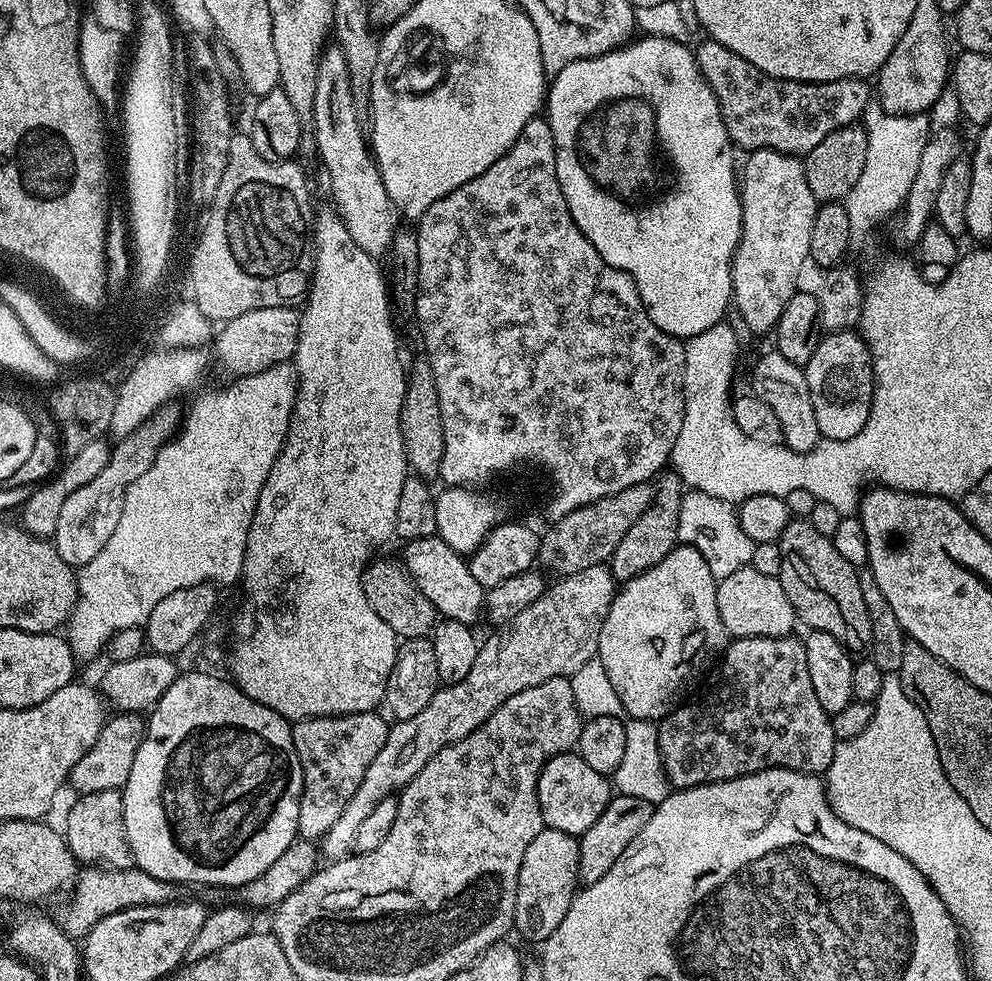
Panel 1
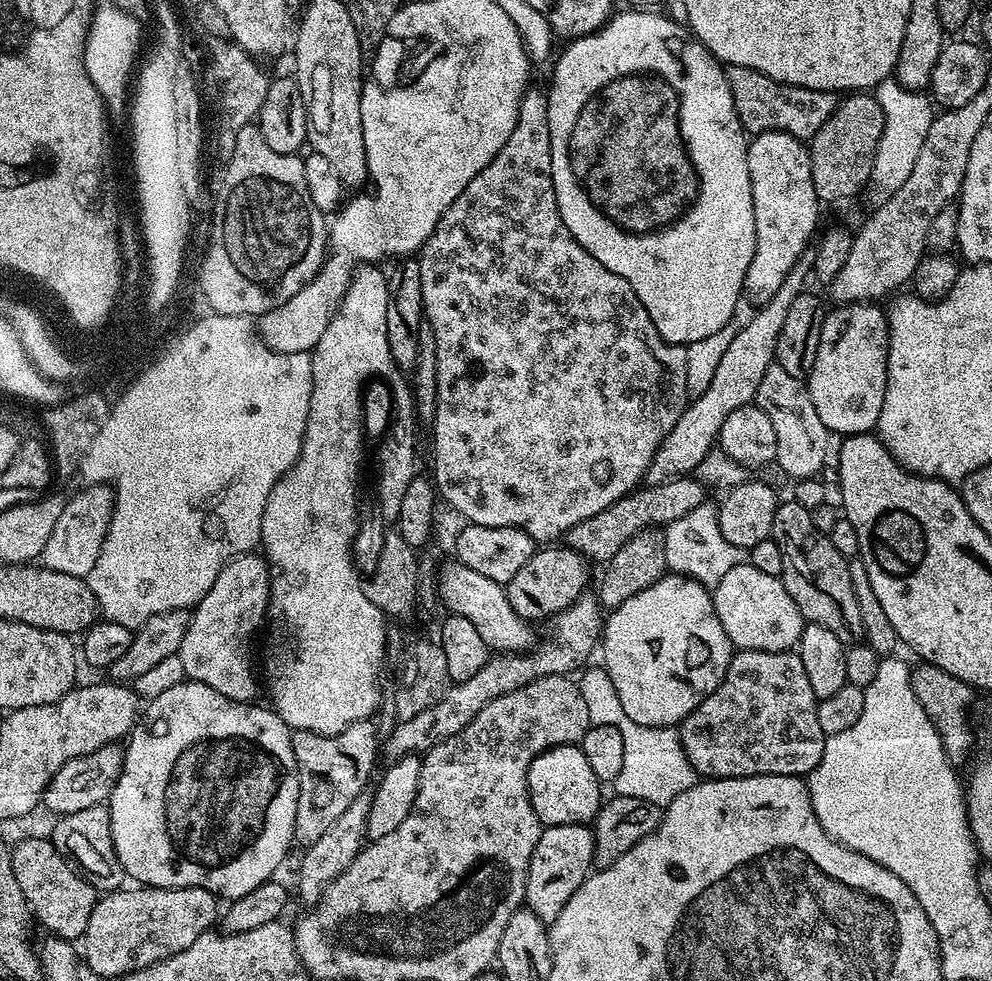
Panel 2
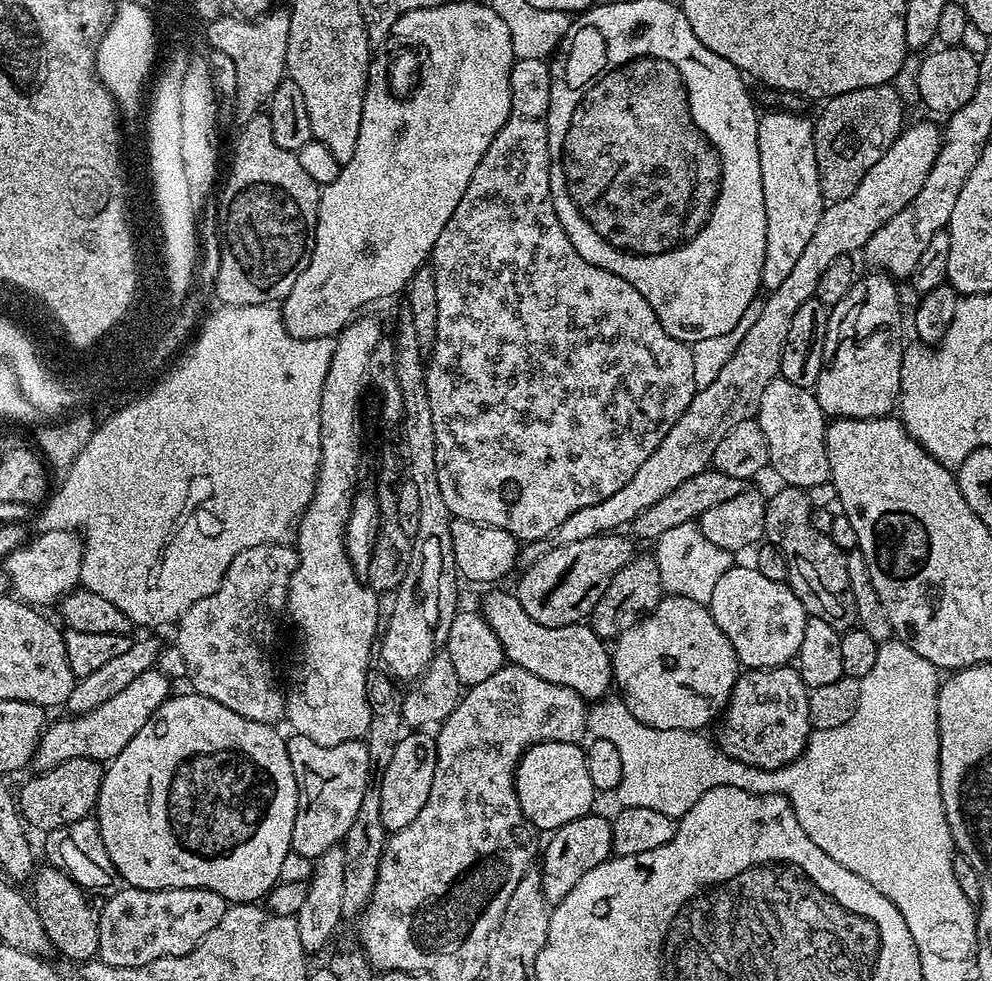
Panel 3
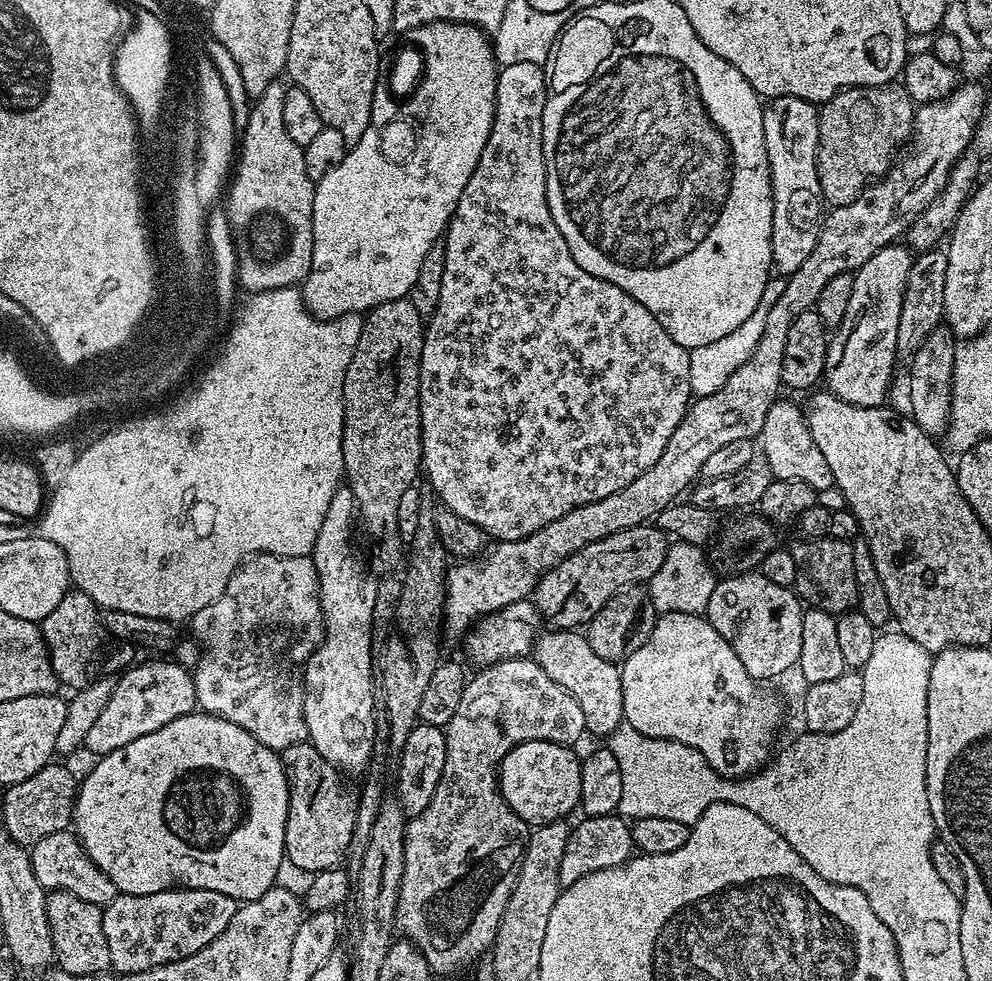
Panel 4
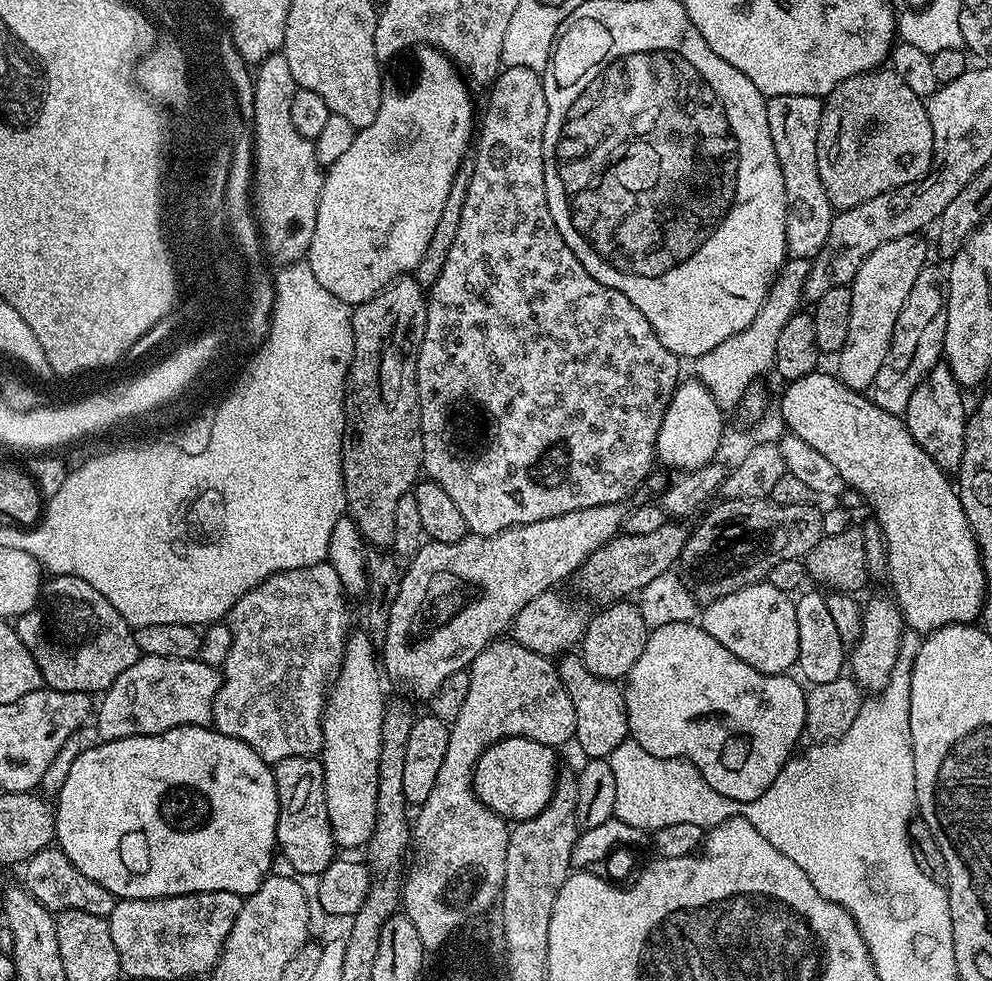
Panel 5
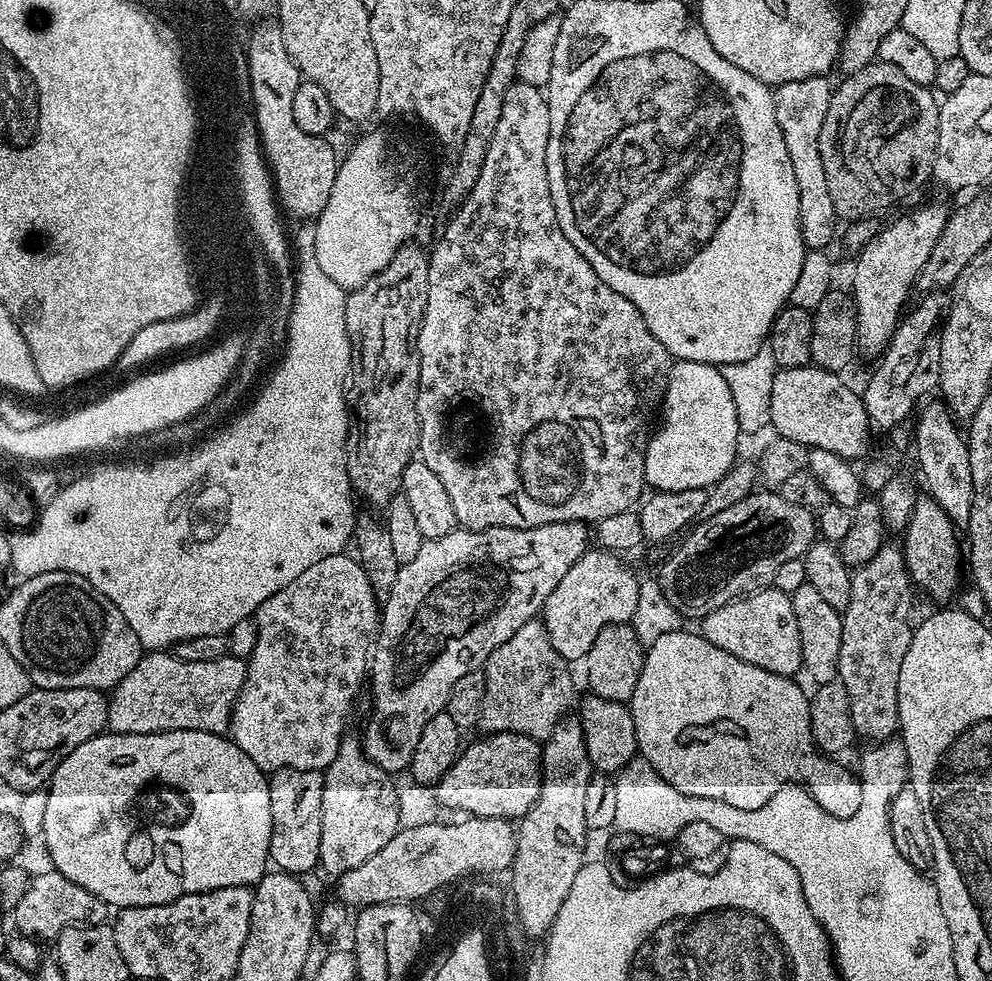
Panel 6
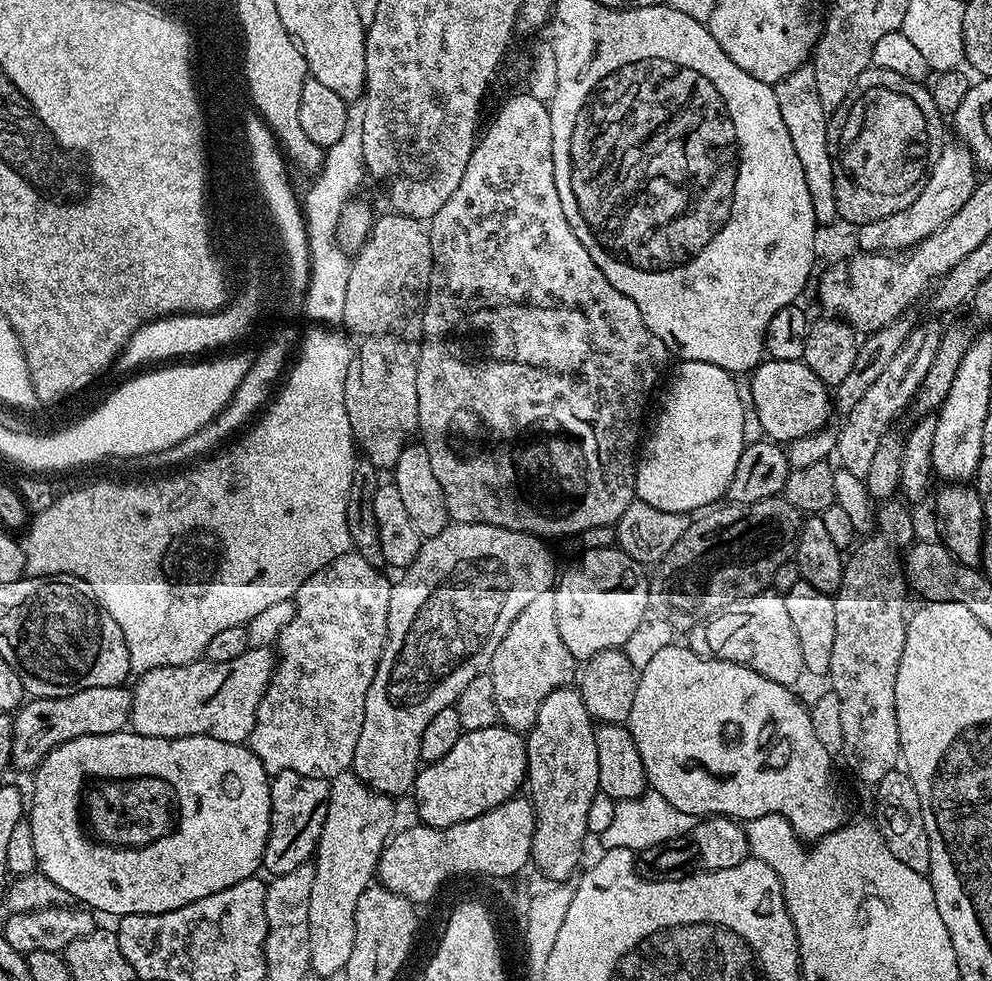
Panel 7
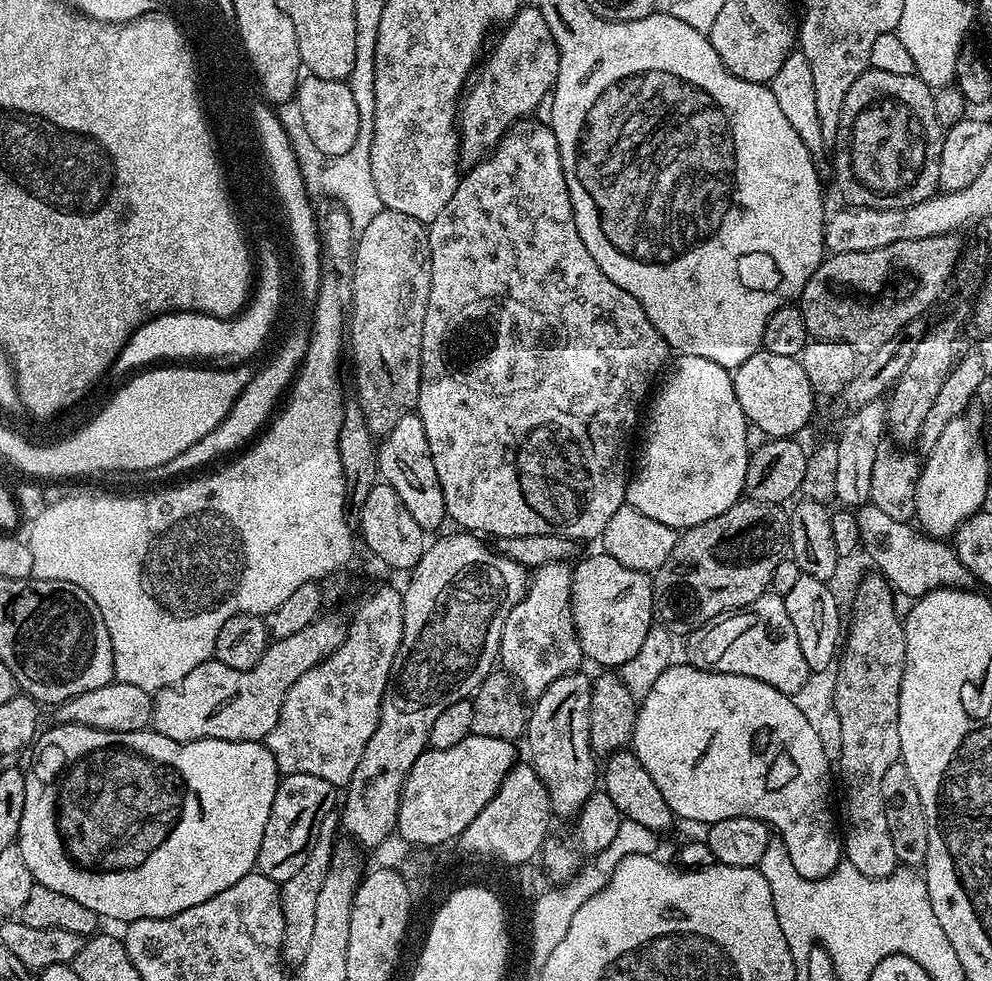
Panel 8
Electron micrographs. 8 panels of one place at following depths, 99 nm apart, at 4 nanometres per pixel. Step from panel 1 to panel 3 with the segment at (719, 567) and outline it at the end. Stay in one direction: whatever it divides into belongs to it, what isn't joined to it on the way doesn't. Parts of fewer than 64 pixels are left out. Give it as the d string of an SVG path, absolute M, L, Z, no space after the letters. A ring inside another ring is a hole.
M696 522L666 530L666 534L656 539L654 548L658 574L662 578L665 593L690 598L705 606L710 602L710 594L714 594L718 578L722 578L722 574L734 566L733 553L722 550L722 546L714 546L714 542L702 534L699 523Z

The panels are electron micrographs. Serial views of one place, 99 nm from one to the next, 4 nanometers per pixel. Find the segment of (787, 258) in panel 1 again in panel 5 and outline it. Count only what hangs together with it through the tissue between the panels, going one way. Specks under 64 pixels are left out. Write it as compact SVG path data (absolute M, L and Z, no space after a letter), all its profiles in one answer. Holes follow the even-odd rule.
M782 94L767 97L766 103L770 138L774 142L774 154L778 154L778 166L782 166L782 182L786 186L788 256L811 262L822 246L826 246L826 234L830 234L834 215L834 209L826 198L826 190L822 190L822 178L818 178L818 126L824 101L819 96Z

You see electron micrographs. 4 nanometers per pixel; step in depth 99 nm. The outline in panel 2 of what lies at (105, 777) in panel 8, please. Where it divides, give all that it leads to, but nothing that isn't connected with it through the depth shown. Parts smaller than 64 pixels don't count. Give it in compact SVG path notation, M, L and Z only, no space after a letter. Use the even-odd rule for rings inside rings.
M185 678L178 686L170 686L170 690L165 690L162 694L158 694L158 698L147 701L146 707L142 712L142 719L137 723L136 727L132 729L130 735L126 740L126 747L124 748L124 765L122 766L122 774L118 778L118 782L114 786L112 795L106 801L106 807L110 818L112 819L112 837L114 838L114 848L118 854L118 858L124 867L125 877L132 876L137 885L147 886L149 888L201 888L202 890L210 890L224 902L231 902L242 898L246 894L250 894L254 890L258 890L258 886L262 886L267 880L273 879L277 875L276 871L280 868L280 863L284 860L284 855L288 852L288 847L293 847L294 837L292 831L294 830L294 818L296 817L296 807L298 806L298 790L300 783L298 782L298 766L294 762L294 746L292 745L293 729L289 728L286 722L282 722L282 718L277 712L273 712L271 707L260 705L260 702L249 702L243 704L237 700L226 698L226 694L218 694L218 690L210 690L210 686L206 686L202 682L194 682L193 680Z

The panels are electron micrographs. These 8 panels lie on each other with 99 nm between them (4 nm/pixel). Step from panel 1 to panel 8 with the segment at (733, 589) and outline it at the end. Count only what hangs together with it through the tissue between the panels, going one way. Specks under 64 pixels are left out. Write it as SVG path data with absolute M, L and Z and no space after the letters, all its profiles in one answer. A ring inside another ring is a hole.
M771 590L747 604L745 608L721 615L702 628L695 628L687 633L686 640L688 640L687 663L693 664L695 668L701 668L703 672L721 672L754 678L758 682L774 686L774 690L793 698L799 697L799 692L807 686L810 679L806 658L802 658L802 649L798 647L798 634L794 630L794 622L790 622L790 614L786 614L783 595Z

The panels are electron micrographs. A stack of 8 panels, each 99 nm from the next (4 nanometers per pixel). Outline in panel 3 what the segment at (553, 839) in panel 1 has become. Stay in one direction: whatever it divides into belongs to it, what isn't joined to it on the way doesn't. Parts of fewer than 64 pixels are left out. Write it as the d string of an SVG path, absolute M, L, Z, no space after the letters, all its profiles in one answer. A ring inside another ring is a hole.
M589 814L574 822L566 822L566 826L557 828L547 837L548 845L545 848L543 845L538 871L544 901L549 906L560 904L562 898L566 898L566 894L570 894L570 890L574 890L574 886L578 886L578 878L582 878L582 874L594 870L594 866L606 862L613 855L612 821L607 815L605 817L596 815Z

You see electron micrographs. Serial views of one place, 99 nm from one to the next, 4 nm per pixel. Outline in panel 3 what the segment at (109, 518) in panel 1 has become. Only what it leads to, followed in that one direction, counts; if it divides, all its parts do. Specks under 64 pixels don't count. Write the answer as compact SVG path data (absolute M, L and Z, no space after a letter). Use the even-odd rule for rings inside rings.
M57 526L41 536L27 541L23 548L16 548L3 561L3 568L8 571L8 582L11 591L26 604L44 606L55 605L80 584L84 542L79 531Z

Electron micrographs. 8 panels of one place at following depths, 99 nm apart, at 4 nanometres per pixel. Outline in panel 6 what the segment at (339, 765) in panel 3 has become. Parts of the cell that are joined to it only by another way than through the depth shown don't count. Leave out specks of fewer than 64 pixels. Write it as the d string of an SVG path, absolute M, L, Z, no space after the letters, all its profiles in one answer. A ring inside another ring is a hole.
M283 768L271 773L270 834L271 863L281 872L301 874L314 869L320 862L320 839L322 838L322 790L324 778L319 772L307 772L297 768Z

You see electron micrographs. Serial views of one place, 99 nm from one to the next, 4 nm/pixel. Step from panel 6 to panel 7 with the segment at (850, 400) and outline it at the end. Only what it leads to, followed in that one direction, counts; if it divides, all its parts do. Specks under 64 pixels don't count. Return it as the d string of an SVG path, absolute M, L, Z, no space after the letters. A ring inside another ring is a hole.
M765 359L751 373L750 408L764 427L764 436L773 442L791 442L820 431L834 416L829 385L823 384L803 360Z

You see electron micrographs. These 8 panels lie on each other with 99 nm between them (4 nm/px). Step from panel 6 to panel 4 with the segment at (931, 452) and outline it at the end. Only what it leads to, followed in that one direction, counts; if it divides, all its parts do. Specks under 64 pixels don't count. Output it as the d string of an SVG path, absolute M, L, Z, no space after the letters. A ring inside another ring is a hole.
M941 326L926 337L922 346L910 358L912 364L908 368L908 404L912 420L923 432L929 434L947 433L948 421L952 419L952 375L954 374L955 354L958 347L957 337L953 336L951 328Z

